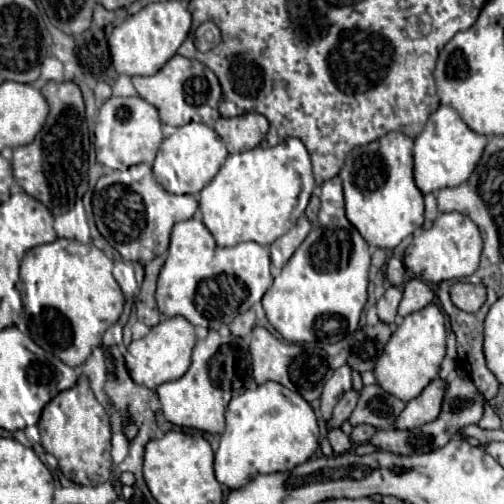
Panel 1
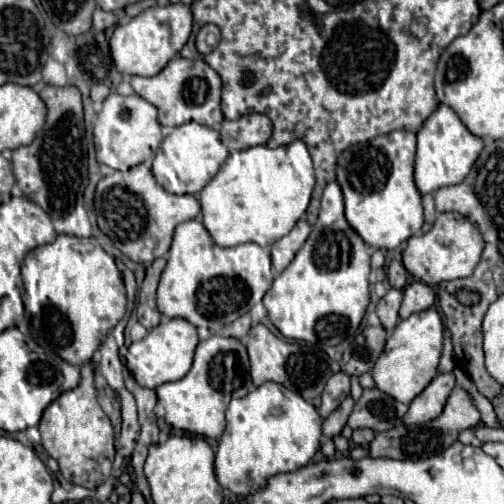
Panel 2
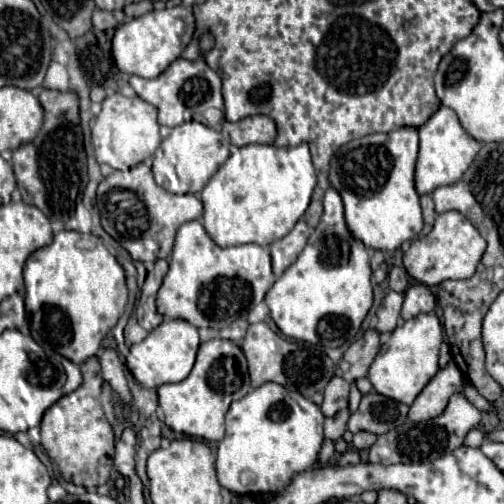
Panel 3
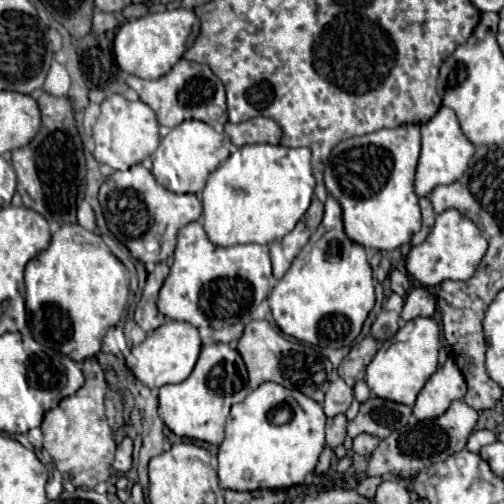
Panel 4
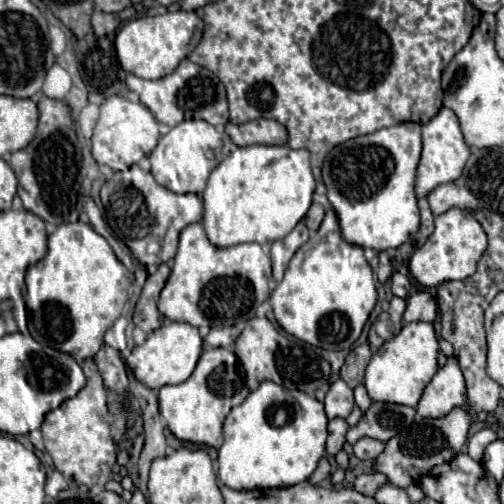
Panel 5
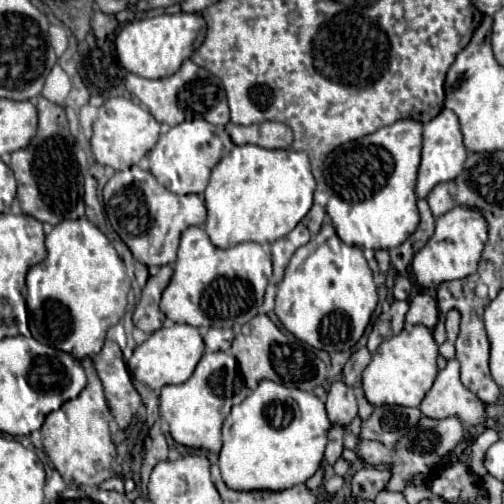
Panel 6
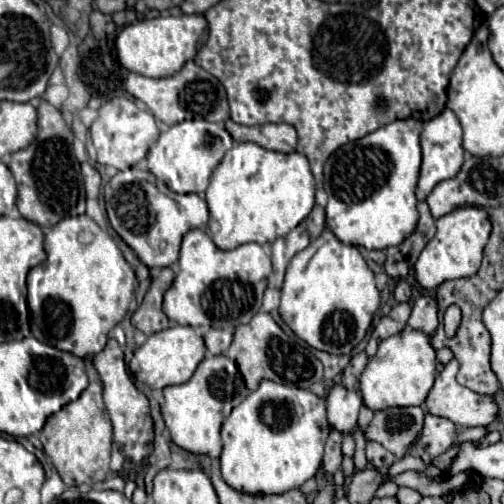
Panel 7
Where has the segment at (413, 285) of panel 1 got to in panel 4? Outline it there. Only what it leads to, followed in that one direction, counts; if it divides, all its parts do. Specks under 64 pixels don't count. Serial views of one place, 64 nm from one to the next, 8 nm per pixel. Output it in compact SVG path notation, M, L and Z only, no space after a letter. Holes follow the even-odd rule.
M418 286L406 294L402 318L414 320L418 316L432 316L434 310L436 310L436 298L424 286Z

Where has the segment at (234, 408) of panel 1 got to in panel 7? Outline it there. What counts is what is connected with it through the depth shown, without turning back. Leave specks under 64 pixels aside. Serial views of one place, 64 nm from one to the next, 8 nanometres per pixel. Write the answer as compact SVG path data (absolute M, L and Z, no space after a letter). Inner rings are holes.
M262 380L258 390L238 404L222 424L222 478L246 494L284 494L298 488L316 476L328 432L324 398L308 389Z

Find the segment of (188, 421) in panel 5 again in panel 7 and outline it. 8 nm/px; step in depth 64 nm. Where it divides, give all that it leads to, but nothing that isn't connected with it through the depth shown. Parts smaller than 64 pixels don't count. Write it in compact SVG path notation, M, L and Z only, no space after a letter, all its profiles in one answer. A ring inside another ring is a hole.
M206 356L188 382L164 388L162 418L170 430L170 438L174 444L194 454L206 454L212 458L220 456L220 426L226 418L226 406L232 402L236 374L236 362L228 356Z

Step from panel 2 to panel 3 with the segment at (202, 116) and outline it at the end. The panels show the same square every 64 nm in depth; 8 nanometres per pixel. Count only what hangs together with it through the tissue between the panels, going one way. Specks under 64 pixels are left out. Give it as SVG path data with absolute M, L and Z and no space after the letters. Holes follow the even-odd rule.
M176 58L158 78L146 80L140 76L128 78L134 92L158 108L158 124L162 126L178 126L182 122L198 118L196 114L204 114L204 124L210 128L218 126L220 120L224 124L224 100L222 100L222 80L220 76L200 58L200 60L184 60Z

